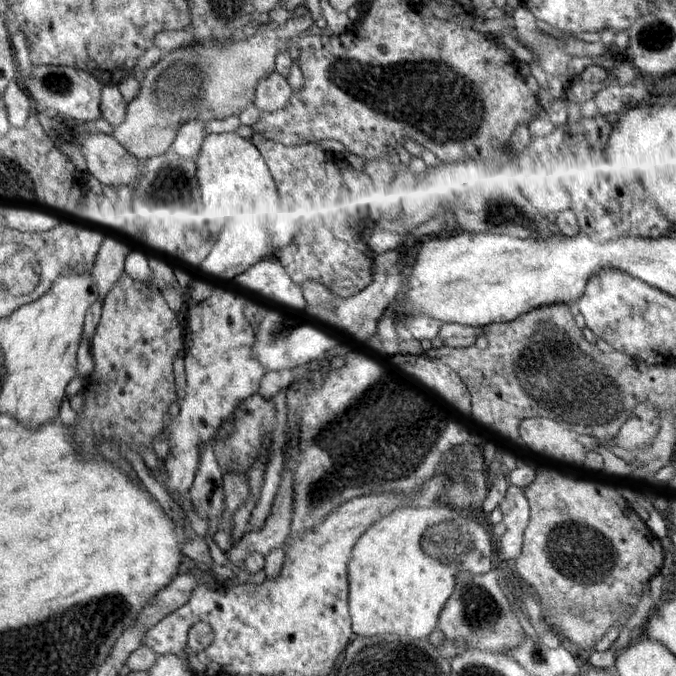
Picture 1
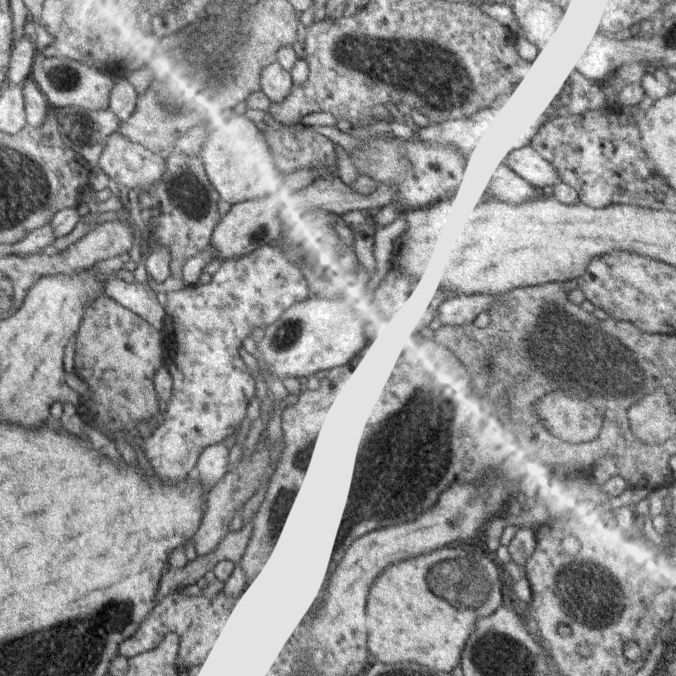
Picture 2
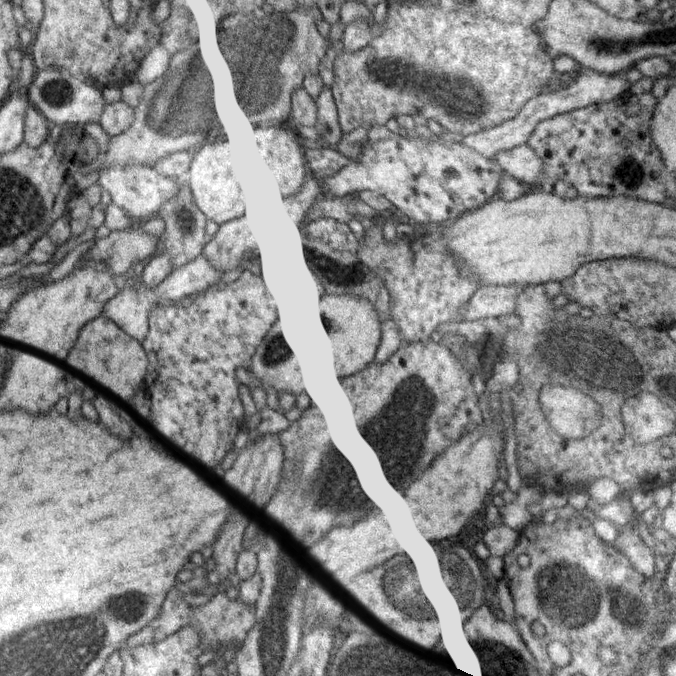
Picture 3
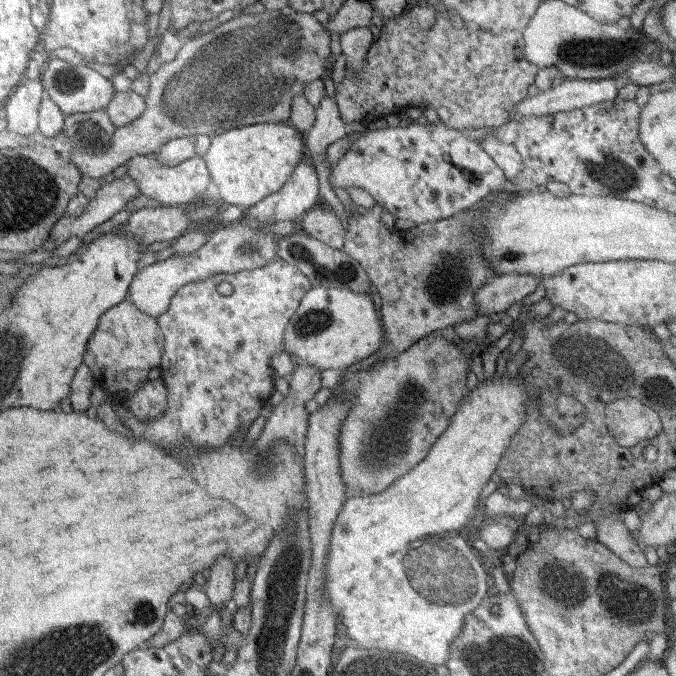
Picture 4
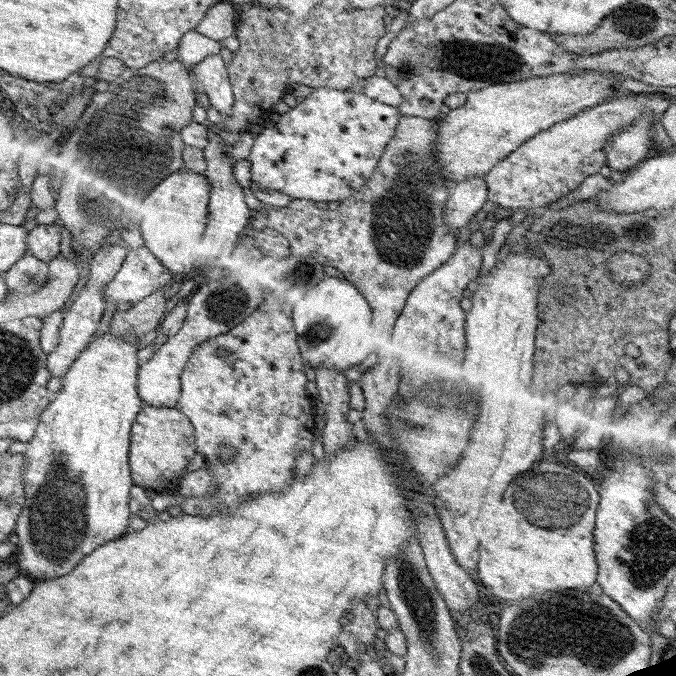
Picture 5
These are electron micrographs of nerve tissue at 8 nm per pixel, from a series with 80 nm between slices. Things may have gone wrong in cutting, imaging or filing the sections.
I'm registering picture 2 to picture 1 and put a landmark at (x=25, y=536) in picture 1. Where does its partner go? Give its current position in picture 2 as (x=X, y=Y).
(x=23, y=546)

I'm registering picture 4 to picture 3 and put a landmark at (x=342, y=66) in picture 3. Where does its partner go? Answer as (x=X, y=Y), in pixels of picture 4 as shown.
(x=343, y=62)

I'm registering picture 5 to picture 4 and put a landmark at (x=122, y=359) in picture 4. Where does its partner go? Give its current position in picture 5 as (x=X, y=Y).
(x=165, y=461)

